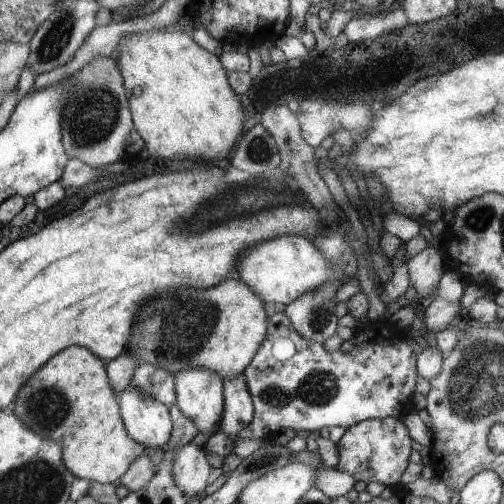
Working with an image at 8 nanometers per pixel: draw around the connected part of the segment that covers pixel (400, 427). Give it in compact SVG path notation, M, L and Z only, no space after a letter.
M393 417L360 422L346 429L346 433L336 445L340 459L336 469L350 474L356 481L367 484L378 482L385 486L396 486L408 467L408 456L412 454L412 438L406 426Z

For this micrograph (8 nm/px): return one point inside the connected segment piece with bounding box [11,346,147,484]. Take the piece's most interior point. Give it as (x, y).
(71, 399)

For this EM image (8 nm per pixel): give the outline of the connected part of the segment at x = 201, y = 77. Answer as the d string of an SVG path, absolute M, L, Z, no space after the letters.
M175 26L122 33L113 56L124 78L134 127L152 156L218 160L230 154L242 134L246 114L214 54Z

